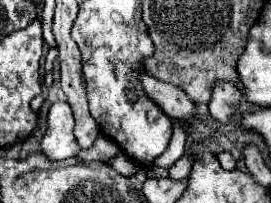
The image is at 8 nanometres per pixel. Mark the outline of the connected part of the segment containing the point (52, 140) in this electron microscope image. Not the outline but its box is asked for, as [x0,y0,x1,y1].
[41,102,79,160]

